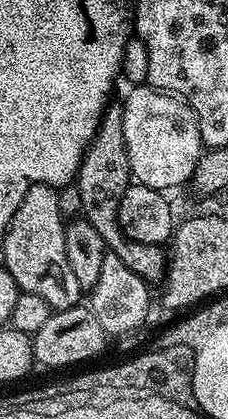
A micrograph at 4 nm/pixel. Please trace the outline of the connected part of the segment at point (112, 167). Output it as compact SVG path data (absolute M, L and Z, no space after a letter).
M107 105L102 113L102 118L98 121L96 132L84 152L76 179L78 200L82 210L80 214L84 220L88 221L98 231L109 253L118 256L121 262L145 281L153 282L155 280L155 282L158 282L165 277L168 261L165 249L158 245L132 241L130 238L123 236L122 229L119 228L120 200L124 196L126 187L131 185L132 182L121 118L121 105Z

